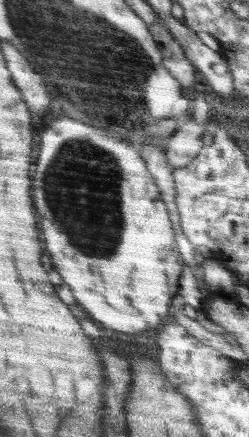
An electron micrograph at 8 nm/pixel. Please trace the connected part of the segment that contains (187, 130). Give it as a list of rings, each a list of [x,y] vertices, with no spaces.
[[[191,116],[183,121],[170,137],[169,143],[166,143],[167,161],[176,167],[193,161],[204,147],[202,140],[206,128],[209,127],[204,123],[197,123]]]

